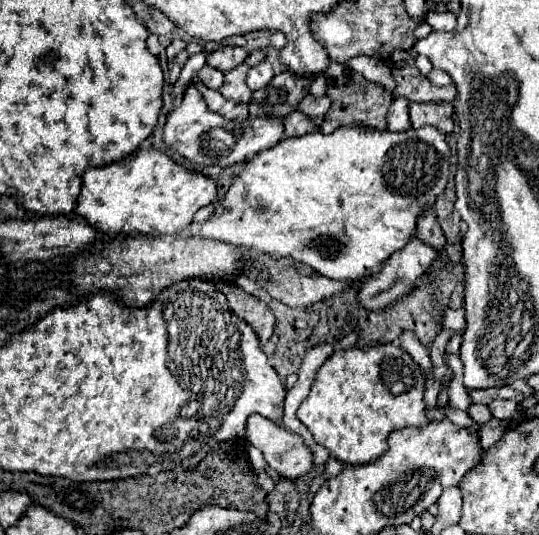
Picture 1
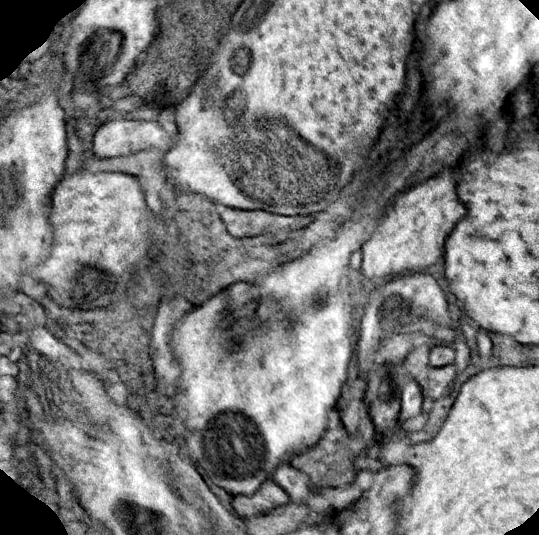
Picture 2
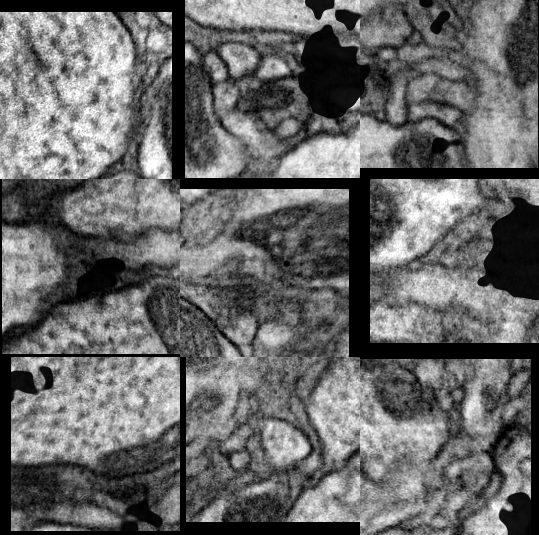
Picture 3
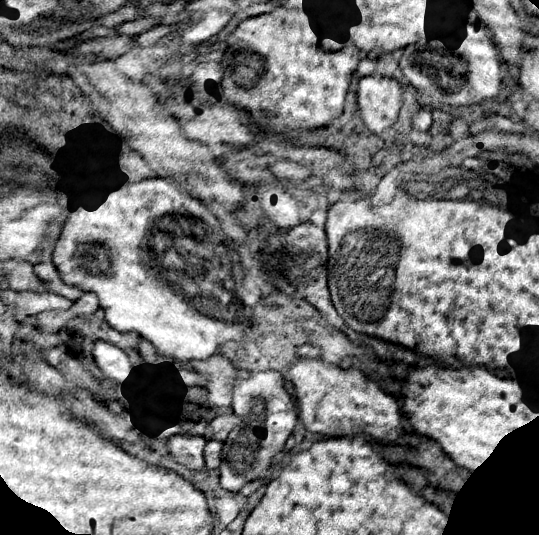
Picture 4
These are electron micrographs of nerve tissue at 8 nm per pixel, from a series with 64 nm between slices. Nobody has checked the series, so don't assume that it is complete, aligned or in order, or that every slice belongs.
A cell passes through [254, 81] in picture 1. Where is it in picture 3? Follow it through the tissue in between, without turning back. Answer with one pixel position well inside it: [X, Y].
[275, 67]

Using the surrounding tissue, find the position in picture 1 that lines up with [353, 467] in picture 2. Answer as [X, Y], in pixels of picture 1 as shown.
[348, 81]

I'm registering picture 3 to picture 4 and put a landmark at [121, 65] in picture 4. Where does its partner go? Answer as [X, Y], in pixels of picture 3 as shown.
[518, 326]

